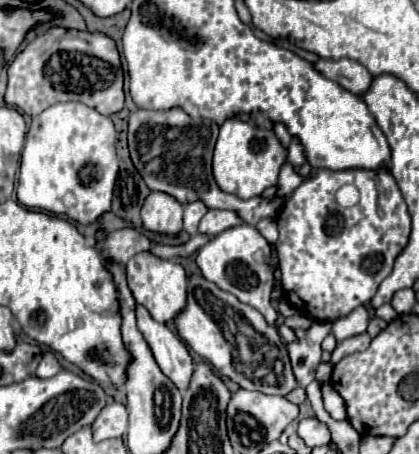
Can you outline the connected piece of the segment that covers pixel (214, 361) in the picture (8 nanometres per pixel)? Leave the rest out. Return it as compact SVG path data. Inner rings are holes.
M194 275L188 279L188 305L186 311L178 315L176 325L180 337L196 355L200 355L220 375L230 377L240 387L262 391L268 395L288 395L292 389L298 387L290 367L288 351L276 327L268 325L260 311L254 311L254 307L246 307L246 303L238 301L226 291L220 291L204 277ZM252 337L256 337L260 345L252 343ZM240 345L246 345L248 349L240 349Z

